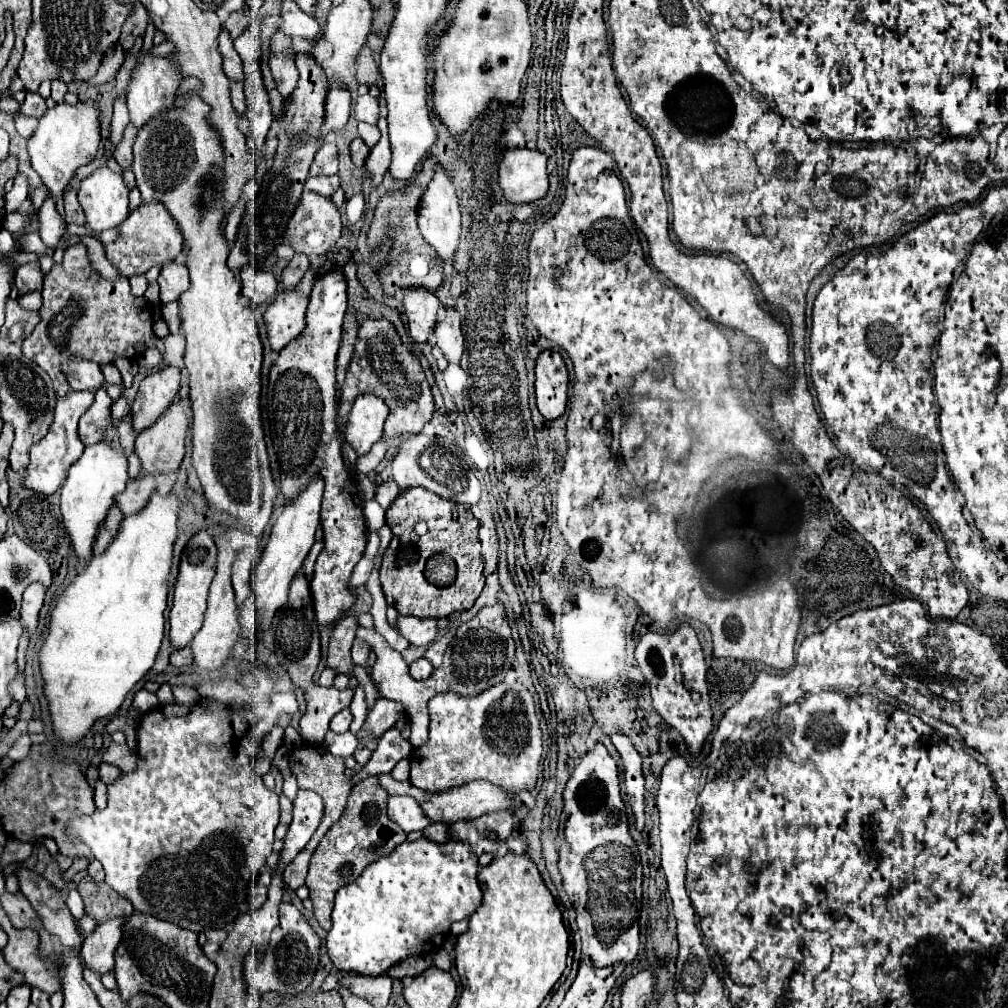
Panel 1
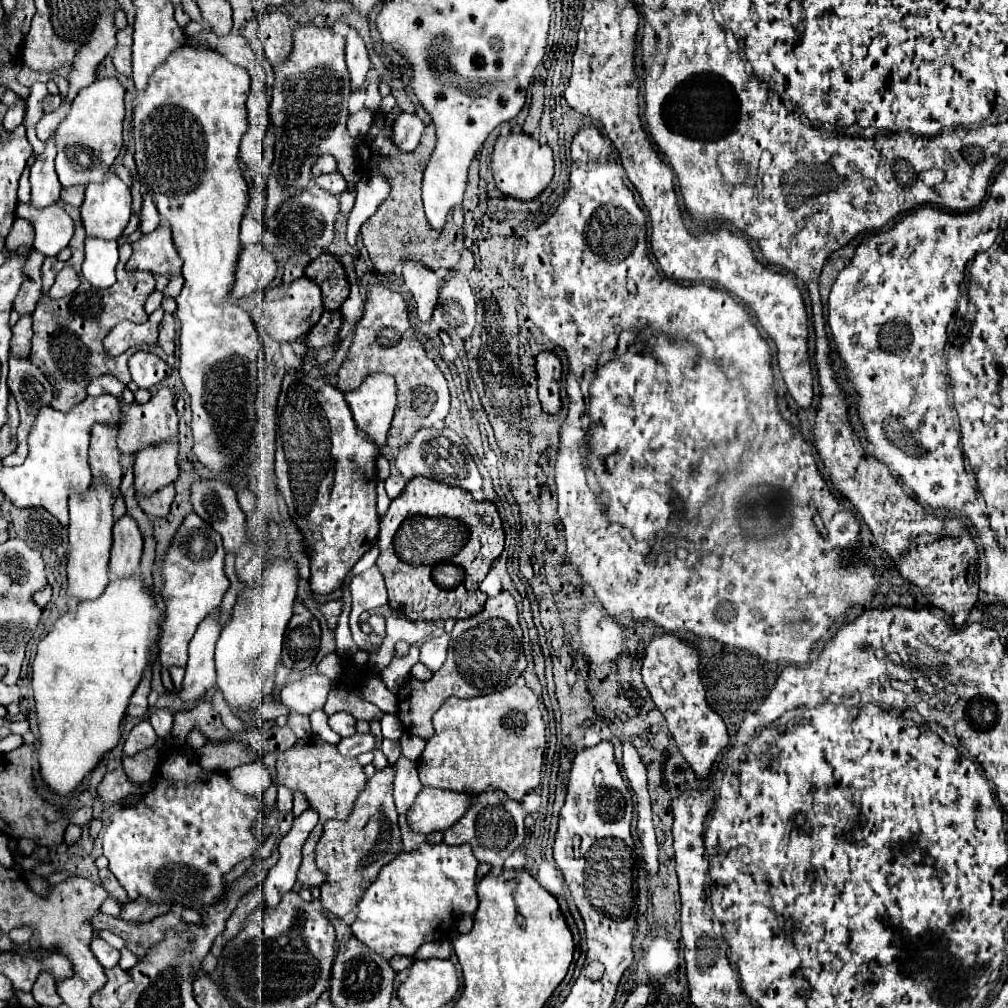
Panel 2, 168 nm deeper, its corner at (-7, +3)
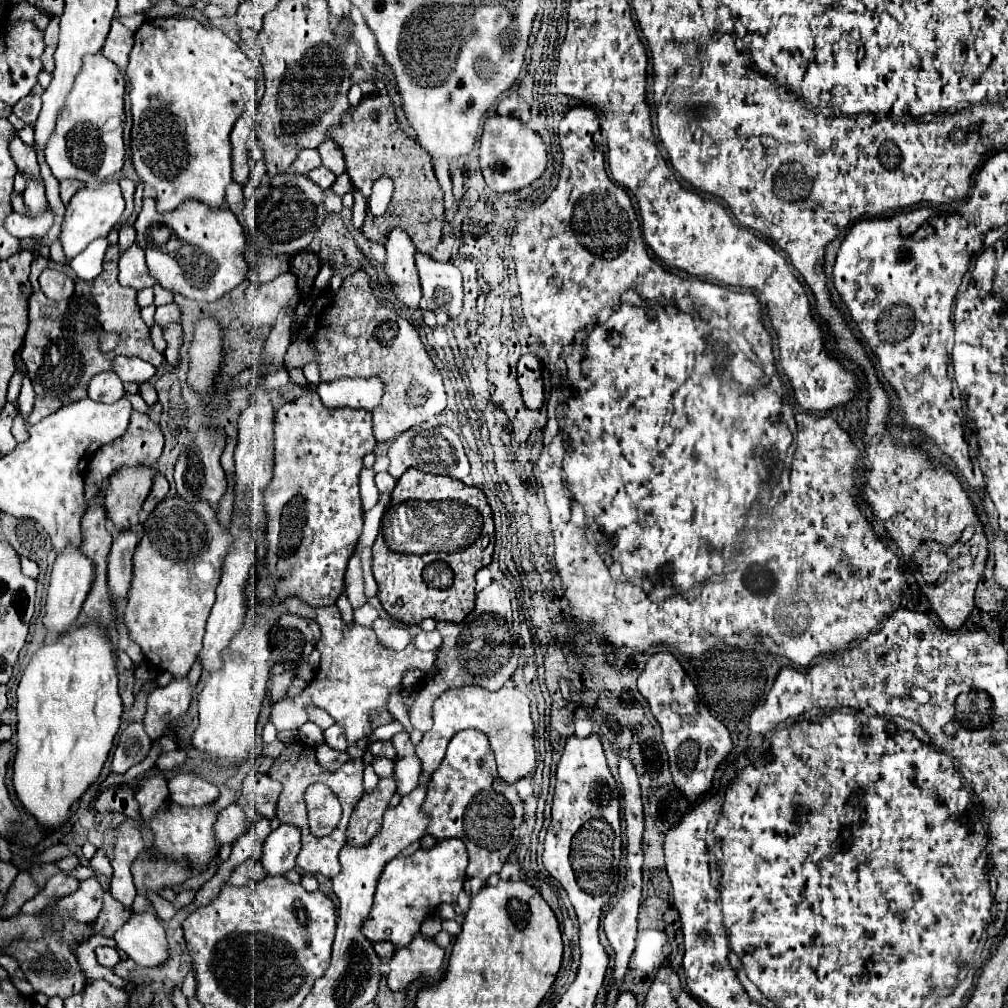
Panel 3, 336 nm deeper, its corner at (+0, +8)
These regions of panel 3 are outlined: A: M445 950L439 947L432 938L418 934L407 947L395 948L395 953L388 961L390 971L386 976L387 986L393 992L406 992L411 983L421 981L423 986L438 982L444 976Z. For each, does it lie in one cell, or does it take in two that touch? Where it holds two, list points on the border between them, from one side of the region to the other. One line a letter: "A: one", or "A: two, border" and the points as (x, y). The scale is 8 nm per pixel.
A: one

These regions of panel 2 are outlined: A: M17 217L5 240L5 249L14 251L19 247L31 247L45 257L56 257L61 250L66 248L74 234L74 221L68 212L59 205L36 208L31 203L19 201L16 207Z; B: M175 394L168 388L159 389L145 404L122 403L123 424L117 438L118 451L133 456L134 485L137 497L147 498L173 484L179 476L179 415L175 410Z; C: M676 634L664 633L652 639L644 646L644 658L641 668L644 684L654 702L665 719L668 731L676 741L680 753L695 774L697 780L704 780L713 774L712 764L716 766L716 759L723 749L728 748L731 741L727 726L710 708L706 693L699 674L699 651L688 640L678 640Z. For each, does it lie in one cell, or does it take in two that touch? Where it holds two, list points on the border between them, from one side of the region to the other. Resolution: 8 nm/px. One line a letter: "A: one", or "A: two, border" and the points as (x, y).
A: two, border (17, 217), (27, 218), (31, 222), (34, 228), (32, 247)
B: two, border (176, 437), (154, 443), (132, 455)
C: one

